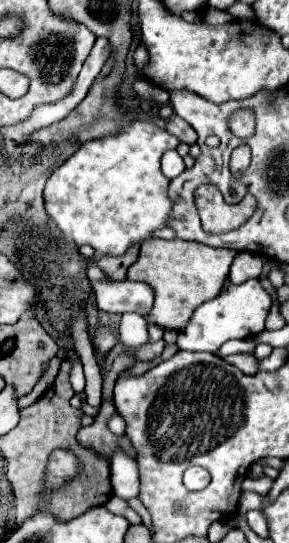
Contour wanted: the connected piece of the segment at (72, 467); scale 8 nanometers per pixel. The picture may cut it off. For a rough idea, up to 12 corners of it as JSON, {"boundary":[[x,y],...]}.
{"boundary":[[54,450],[46,484],[58,488],[74,478],[78,460],[68,450]]}

